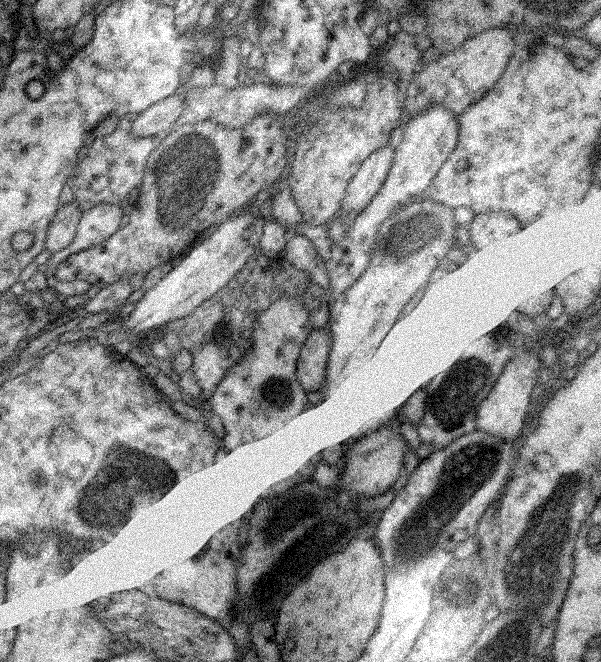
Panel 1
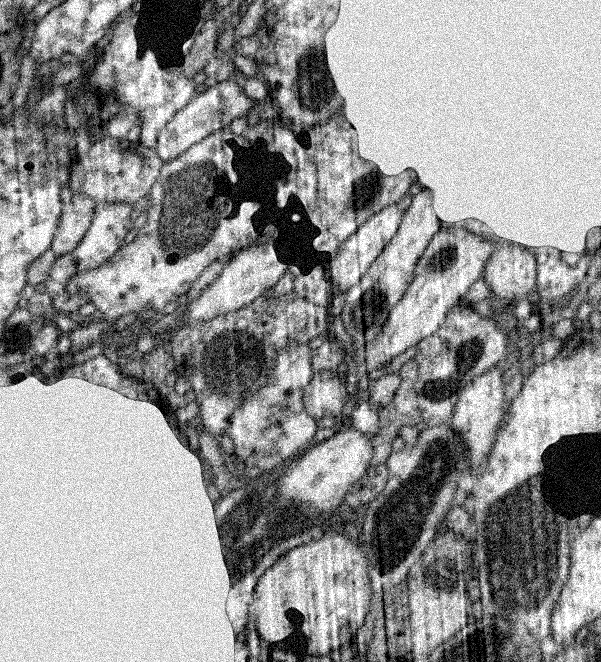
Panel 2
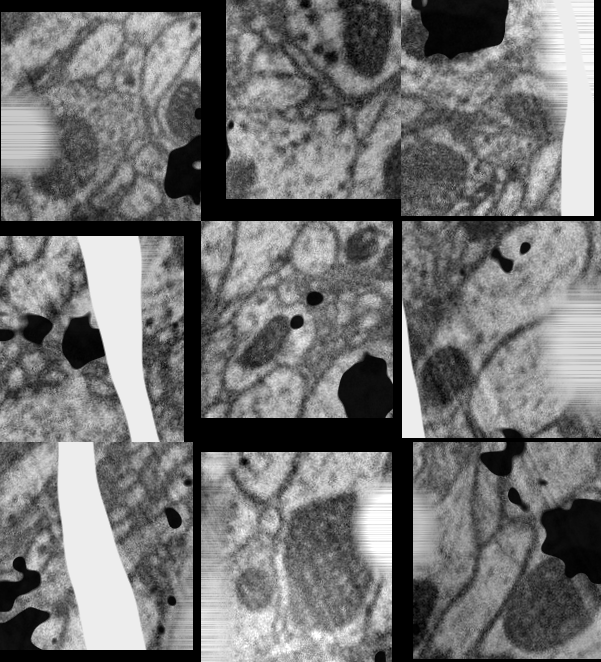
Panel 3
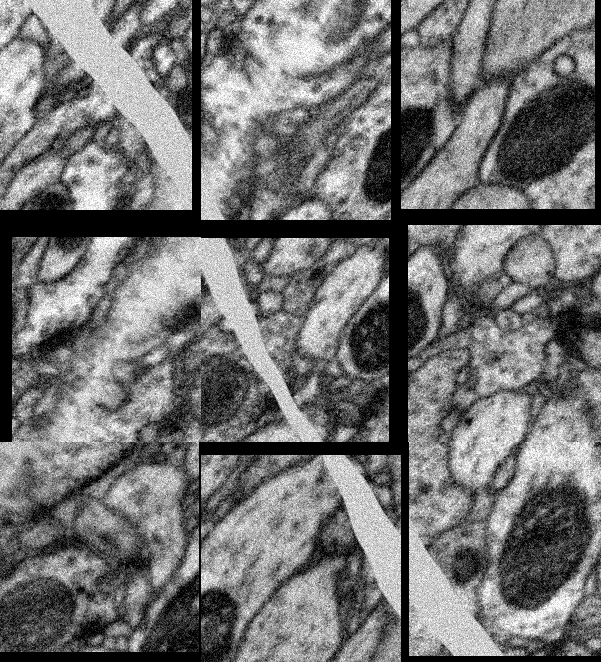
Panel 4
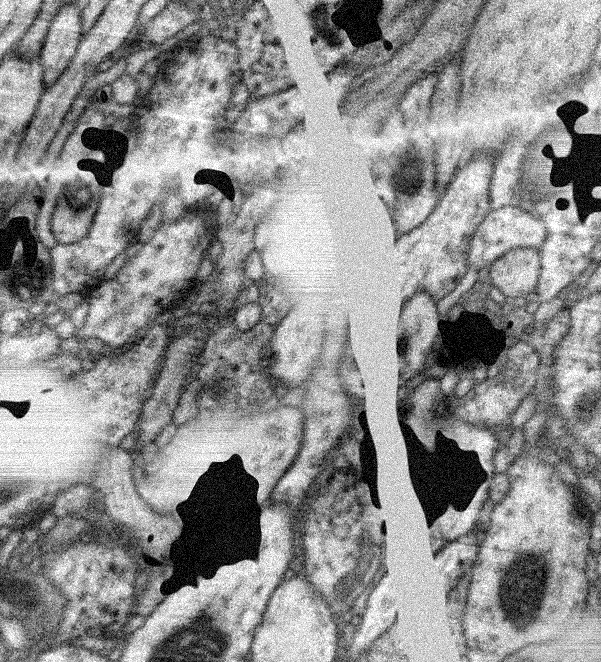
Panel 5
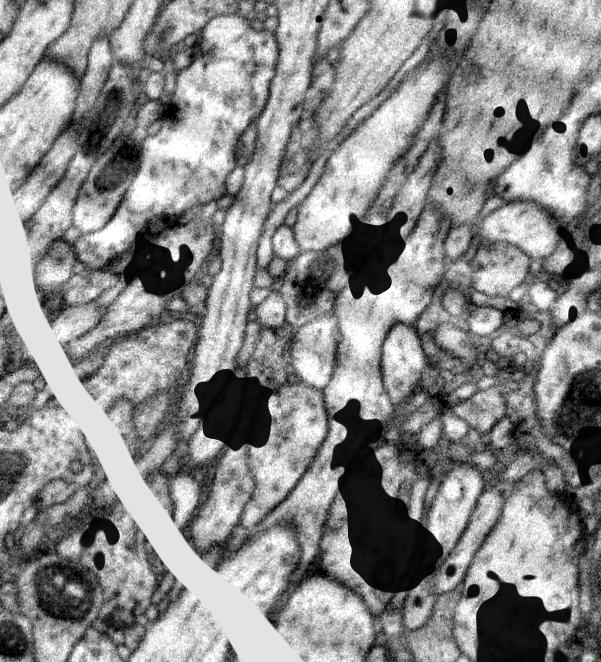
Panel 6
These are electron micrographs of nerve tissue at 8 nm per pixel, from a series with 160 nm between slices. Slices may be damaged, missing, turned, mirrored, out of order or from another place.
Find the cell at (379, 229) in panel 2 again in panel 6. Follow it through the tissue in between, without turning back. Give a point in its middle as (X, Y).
(312, 354)

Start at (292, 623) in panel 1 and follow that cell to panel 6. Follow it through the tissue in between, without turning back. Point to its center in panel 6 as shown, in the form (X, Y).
(324, 635)

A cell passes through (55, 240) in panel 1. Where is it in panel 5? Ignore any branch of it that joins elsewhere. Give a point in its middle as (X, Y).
(75, 210)

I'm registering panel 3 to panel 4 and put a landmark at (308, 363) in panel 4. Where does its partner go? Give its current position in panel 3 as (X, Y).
(133, 146)

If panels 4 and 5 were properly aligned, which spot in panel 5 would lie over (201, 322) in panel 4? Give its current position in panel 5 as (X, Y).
(212, 309)

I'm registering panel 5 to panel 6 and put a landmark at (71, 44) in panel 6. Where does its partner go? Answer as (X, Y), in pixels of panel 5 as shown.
(18, 66)

